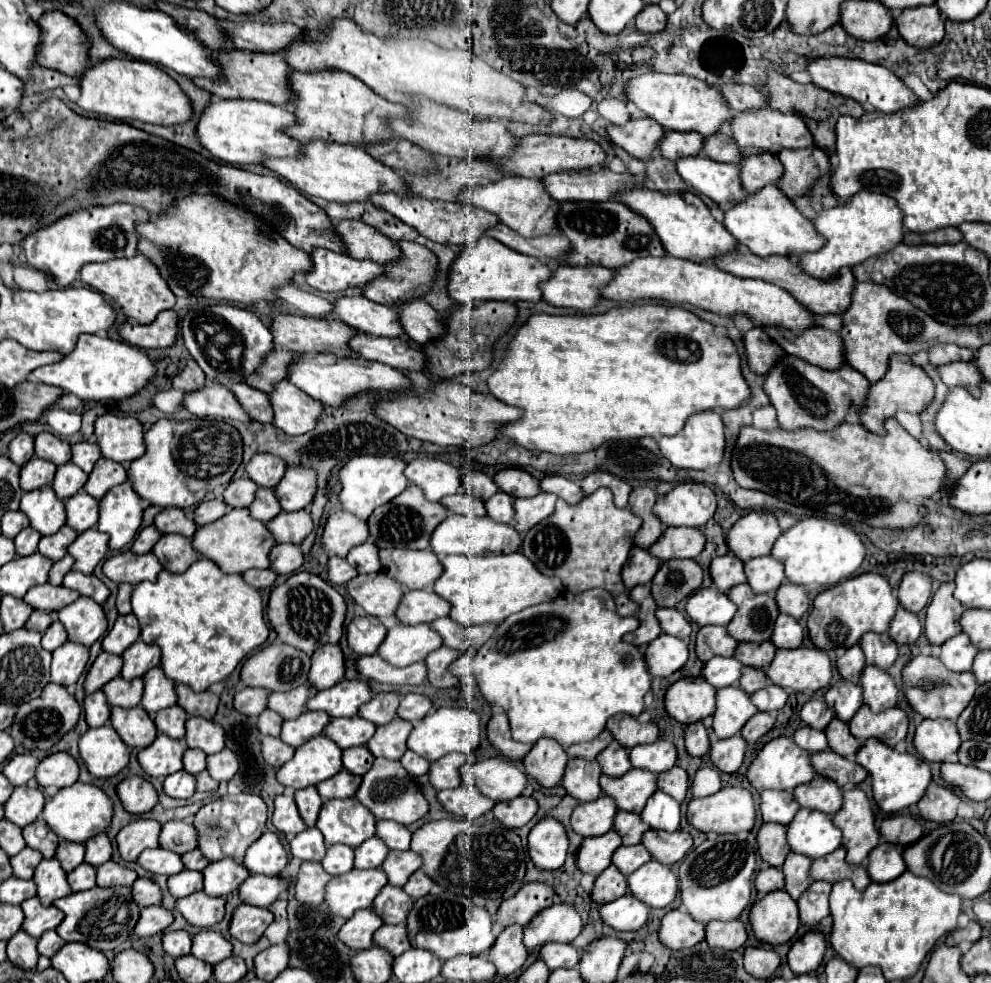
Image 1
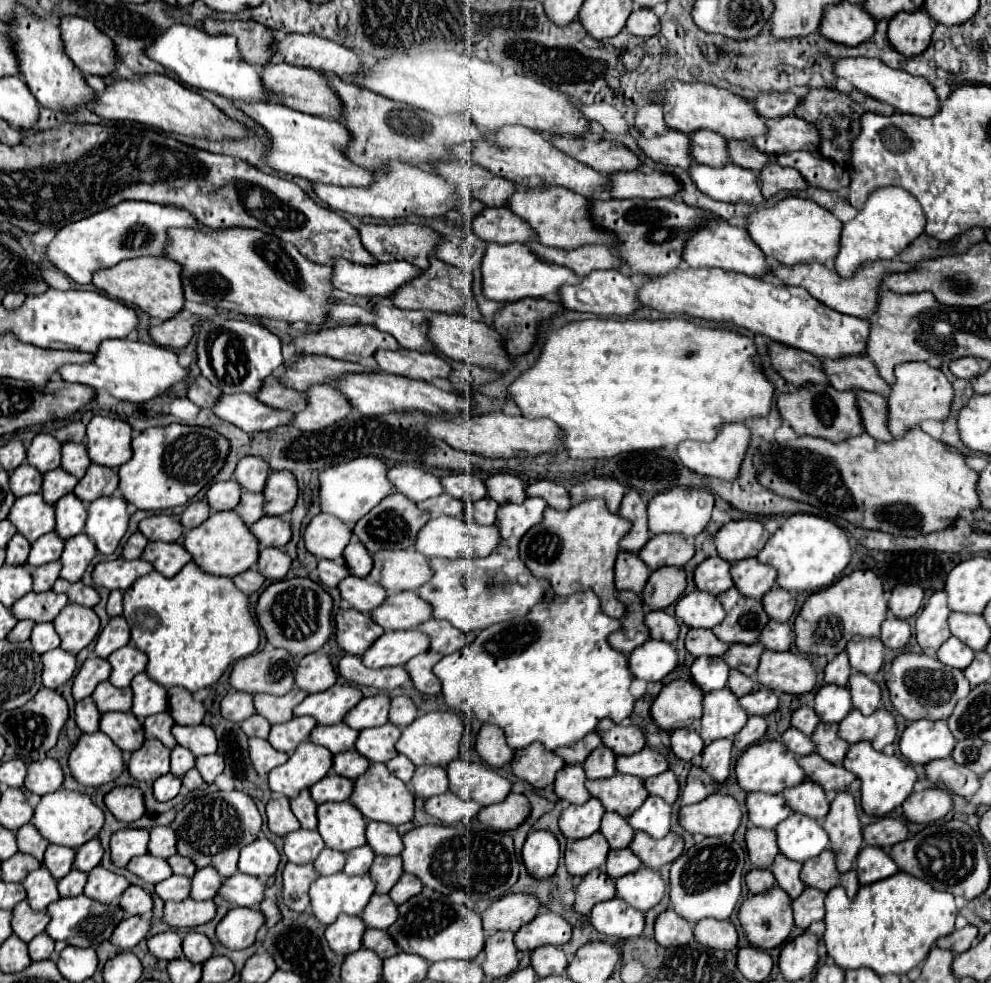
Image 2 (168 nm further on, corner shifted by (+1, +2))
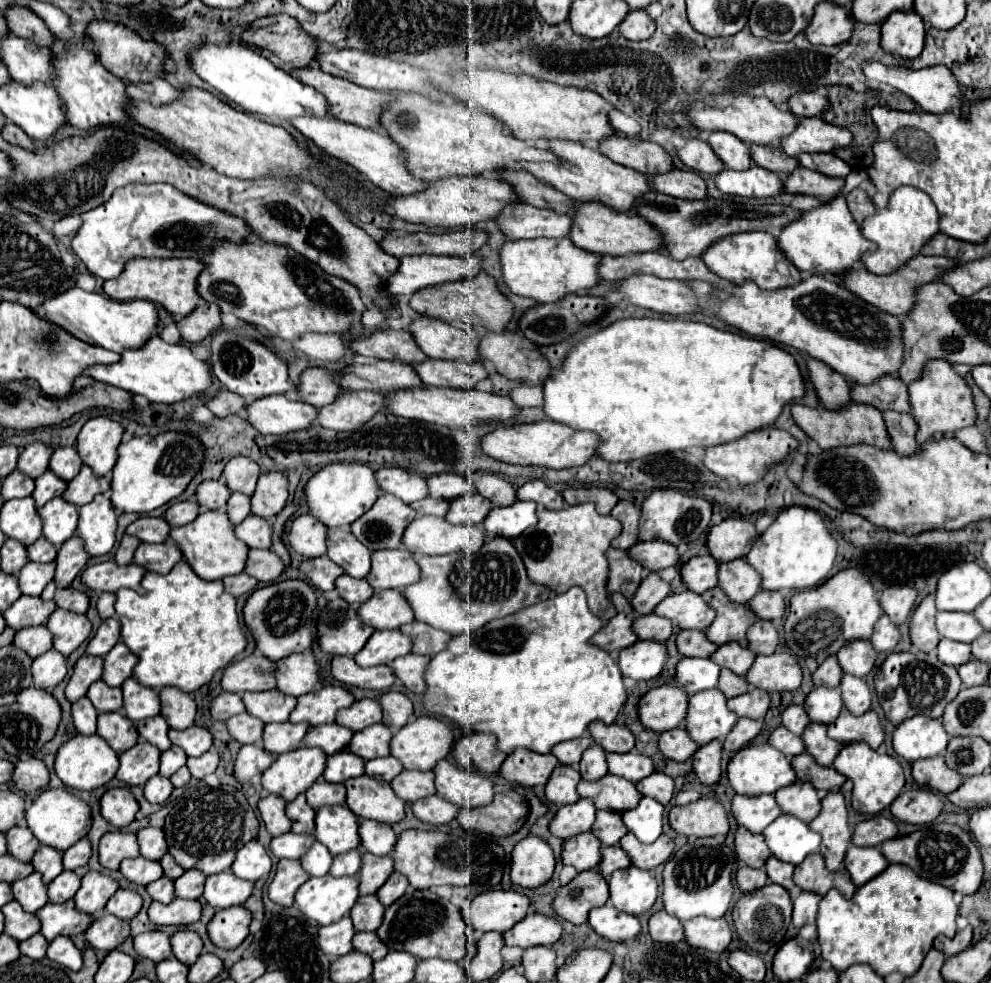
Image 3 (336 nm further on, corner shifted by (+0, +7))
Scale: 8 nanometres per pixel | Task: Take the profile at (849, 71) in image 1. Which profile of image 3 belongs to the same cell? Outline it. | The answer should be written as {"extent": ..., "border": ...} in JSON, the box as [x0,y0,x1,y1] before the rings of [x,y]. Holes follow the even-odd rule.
{"extent":[862,62,962,114],"border":[[[866,62],[866,64],[862,64],[862,70],[868,80],[878,80],[878,82],[894,86],[896,90],[910,96],[926,112],[946,114],[946,112],[962,108],[962,86],[956,80],[956,76],[950,72],[950,68],[946,68],[942,64],[922,68],[922,70],[912,70],[912,68],[904,68],[904,66],[884,66],[880,62]]]}

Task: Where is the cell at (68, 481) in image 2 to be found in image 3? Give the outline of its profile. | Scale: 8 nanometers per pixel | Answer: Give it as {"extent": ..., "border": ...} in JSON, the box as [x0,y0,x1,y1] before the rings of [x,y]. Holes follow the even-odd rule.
{"extent":[32,470,66,508],"border":[[[48,470],[44,476],[40,476],[36,480],[36,490],[32,492],[36,508],[42,508],[48,500],[52,500],[56,496],[62,496],[64,490],[66,490],[66,482],[60,480],[54,472]]]}

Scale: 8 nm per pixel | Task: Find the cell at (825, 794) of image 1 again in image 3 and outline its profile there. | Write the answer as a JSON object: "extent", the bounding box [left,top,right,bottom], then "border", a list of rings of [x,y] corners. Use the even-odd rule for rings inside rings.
{"extent":[774,780,820,824],"border":[[[798,780],[792,786],[780,788],[774,798],[784,814],[798,816],[806,824],[812,822],[820,812],[820,798],[816,794],[816,788],[812,788],[808,782]]]}

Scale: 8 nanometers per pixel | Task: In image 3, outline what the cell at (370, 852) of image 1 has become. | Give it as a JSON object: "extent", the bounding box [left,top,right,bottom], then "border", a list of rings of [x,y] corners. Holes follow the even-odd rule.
{"extent":[330,850,360,876],"border":[[[352,850],[348,854],[334,856],[334,862],[330,866],[330,876],[356,876],[360,870],[360,852]]]}

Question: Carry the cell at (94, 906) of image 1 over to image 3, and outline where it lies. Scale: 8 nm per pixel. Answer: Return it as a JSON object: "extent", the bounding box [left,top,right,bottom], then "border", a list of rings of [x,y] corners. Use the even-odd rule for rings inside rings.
{"extent":[36,900,94,942],"border":[[[68,900],[64,904],[46,904],[36,912],[40,920],[40,934],[50,942],[56,936],[76,936],[82,934],[94,916],[80,914],[74,908],[74,902]]]}

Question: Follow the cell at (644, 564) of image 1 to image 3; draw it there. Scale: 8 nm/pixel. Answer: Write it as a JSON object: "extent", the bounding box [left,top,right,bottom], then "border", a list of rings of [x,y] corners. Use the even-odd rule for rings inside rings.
{"extent":[606,548,642,598],"border":[[[608,548],[606,550],[608,560],[608,592],[620,592],[624,598],[632,598],[634,592],[640,586],[642,580],[642,566],[628,558],[624,550]]]}

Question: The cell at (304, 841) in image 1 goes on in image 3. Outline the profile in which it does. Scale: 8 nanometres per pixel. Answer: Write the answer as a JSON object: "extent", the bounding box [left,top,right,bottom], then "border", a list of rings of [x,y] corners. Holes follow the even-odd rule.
{"extent":[270,832,314,860],"border":[[[286,832],[282,836],[272,838],[270,842],[270,852],[276,858],[288,858],[288,860],[298,860],[314,842],[314,836],[298,836],[294,832]]]}

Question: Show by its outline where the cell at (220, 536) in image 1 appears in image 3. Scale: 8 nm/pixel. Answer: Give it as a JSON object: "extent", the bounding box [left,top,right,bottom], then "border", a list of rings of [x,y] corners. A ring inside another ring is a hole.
{"extent":[170,510,248,580],"border":[[[208,510],[196,516],[194,522],[172,528],[170,538],[180,546],[186,562],[202,580],[222,580],[224,576],[234,576],[244,570],[248,546],[242,540],[236,540],[234,526],[228,522],[224,510]]]}

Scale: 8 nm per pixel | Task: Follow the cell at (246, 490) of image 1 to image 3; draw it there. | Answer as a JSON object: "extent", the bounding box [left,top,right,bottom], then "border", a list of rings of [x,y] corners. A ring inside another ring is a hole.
{"extent":[196,480,230,510],"border":[[[206,480],[196,488],[196,500],[200,506],[208,510],[220,510],[226,506],[230,498],[228,486],[222,484],[222,480]]]}

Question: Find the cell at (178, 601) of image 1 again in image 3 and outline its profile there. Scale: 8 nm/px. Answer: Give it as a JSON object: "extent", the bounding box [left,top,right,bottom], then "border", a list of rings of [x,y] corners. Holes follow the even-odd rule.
{"extent":[114,560,246,694],"border":[[[180,560],[168,574],[146,572],[140,590],[120,588],[116,592],[114,608],[116,618],[120,620],[120,640],[130,648],[132,654],[138,656],[134,678],[142,686],[148,686],[152,690],[172,686],[190,694],[208,684],[212,680],[212,674],[220,668],[226,668],[228,662],[246,646],[246,636],[236,612],[236,598],[224,590],[224,584],[220,580],[208,582],[198,578],[186,560]]]}

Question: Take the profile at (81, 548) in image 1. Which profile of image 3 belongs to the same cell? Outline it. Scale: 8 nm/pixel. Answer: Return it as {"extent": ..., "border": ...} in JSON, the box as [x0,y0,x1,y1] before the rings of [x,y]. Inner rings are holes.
{"extent":[54,536,88,588],"border":[[[72,536],[70,540],[66,540],[56,556],[56,574],[54,574],[56,586],[58,588],[70,586],[70,582],[80,574],[86,562],[88,562],[88,554],[84,552],[80,538]]]}

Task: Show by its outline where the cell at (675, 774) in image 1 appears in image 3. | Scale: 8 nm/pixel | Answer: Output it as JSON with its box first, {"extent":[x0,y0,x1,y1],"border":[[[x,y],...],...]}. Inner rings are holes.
{"extent":[636,772,674,804],"border":[[[652,772],[652,776],[646,776],[644,780],[636,782],[636,790],[642,796],[650,796],[654,800],[658,800],[660,804],[668,804],[674,792],[674,782],[670,776],[666,776],[664,772]]]}

